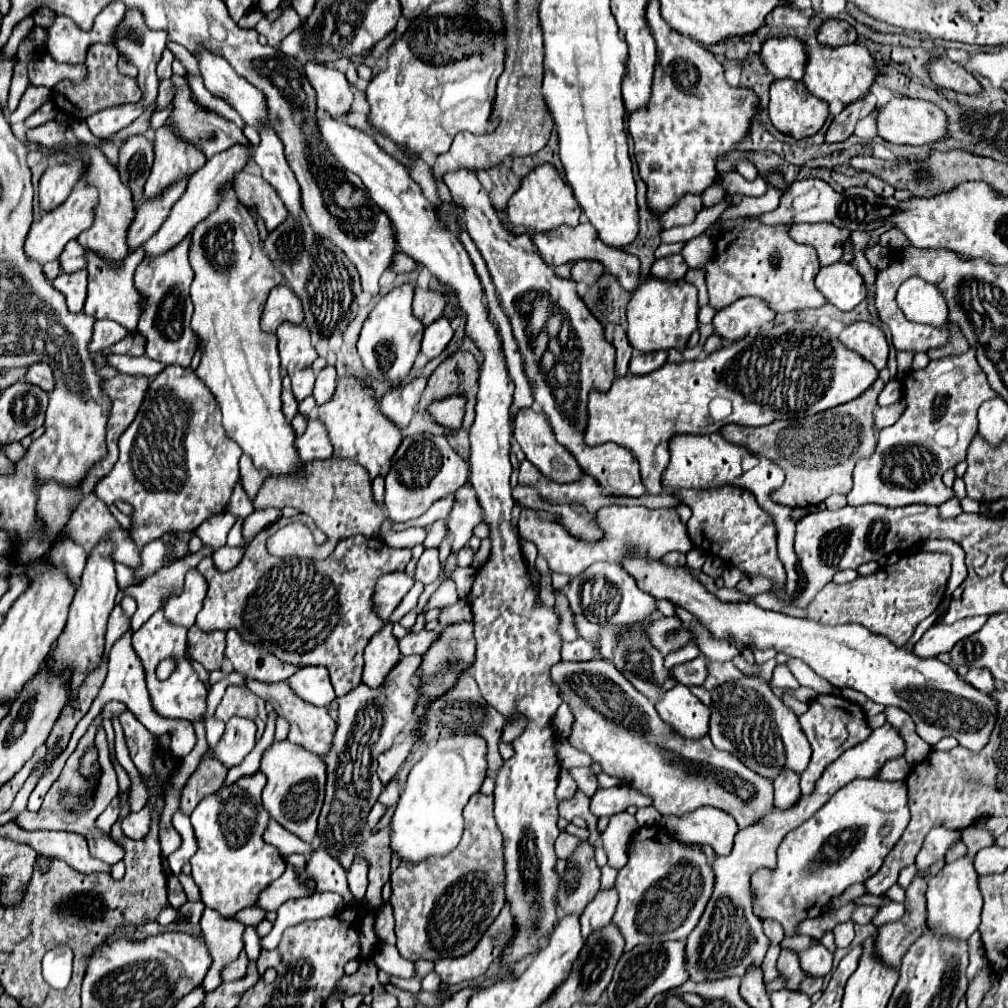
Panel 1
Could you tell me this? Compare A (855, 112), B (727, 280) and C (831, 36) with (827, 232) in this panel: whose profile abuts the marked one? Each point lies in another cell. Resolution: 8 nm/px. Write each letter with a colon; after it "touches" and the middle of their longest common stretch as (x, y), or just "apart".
A: apart
B: touches (804, 243)
C: apart

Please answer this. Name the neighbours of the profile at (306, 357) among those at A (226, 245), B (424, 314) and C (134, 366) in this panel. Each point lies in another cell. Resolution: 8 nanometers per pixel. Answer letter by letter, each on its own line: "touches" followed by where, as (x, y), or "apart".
A: touches (278, 350)
B: apart
C: apart

